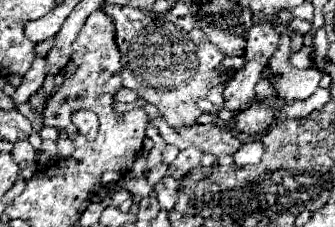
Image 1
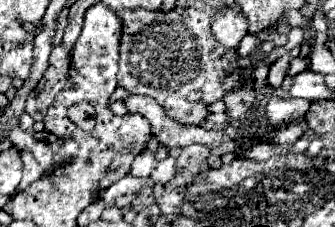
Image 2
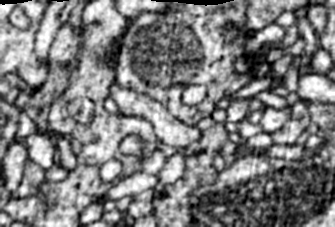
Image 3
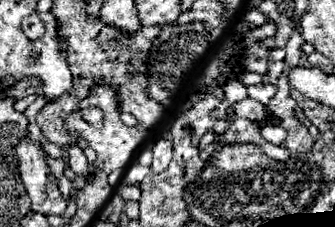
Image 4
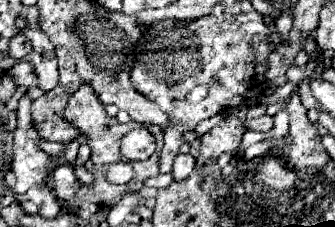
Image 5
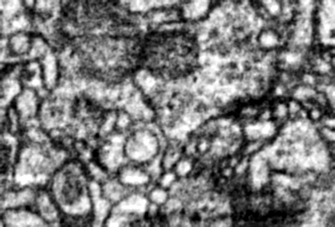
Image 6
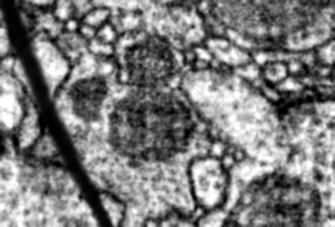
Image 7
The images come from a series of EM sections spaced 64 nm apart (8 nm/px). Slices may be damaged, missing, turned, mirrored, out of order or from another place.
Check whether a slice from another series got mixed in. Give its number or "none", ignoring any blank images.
7

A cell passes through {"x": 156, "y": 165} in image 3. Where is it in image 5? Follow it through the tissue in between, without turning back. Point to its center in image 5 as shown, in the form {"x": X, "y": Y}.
{"x": 229, "y": 50}

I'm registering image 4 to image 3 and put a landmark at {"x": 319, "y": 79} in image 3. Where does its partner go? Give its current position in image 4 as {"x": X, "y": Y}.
{"x": 306, "y": 71}

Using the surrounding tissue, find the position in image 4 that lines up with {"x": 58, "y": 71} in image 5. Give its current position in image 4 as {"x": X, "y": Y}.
{"x": 74, "y": 81}

